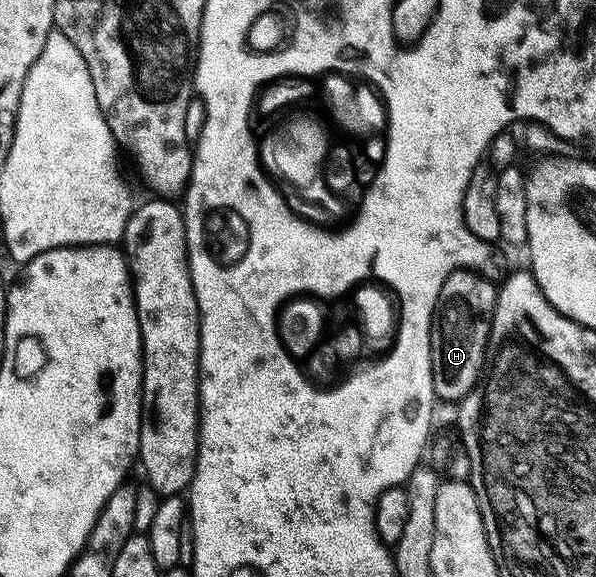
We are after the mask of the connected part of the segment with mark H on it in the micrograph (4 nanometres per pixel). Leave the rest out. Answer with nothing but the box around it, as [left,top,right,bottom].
[430,269,498,401]

